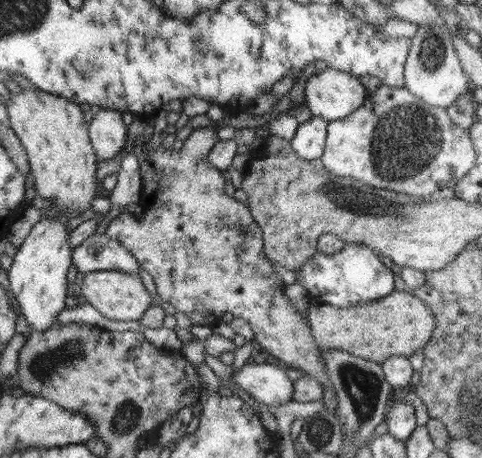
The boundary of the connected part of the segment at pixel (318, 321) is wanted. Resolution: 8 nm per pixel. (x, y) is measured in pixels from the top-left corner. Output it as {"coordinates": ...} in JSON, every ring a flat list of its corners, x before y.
{"coordinates":[[410,290,393,291,371,304,351,308,337,308,310,300,307,320,320,351,341,349,380,365,390,356,409,357,422,350,435,330,433,310,423,300,413,296]]}

